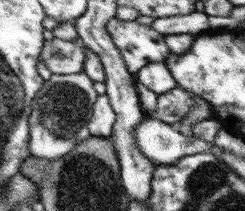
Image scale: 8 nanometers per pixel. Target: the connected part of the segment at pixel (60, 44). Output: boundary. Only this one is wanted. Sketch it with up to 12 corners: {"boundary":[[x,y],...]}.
{"boundary":[[44,41],[40,58],[52,74],[83,72],[75,41]]}

